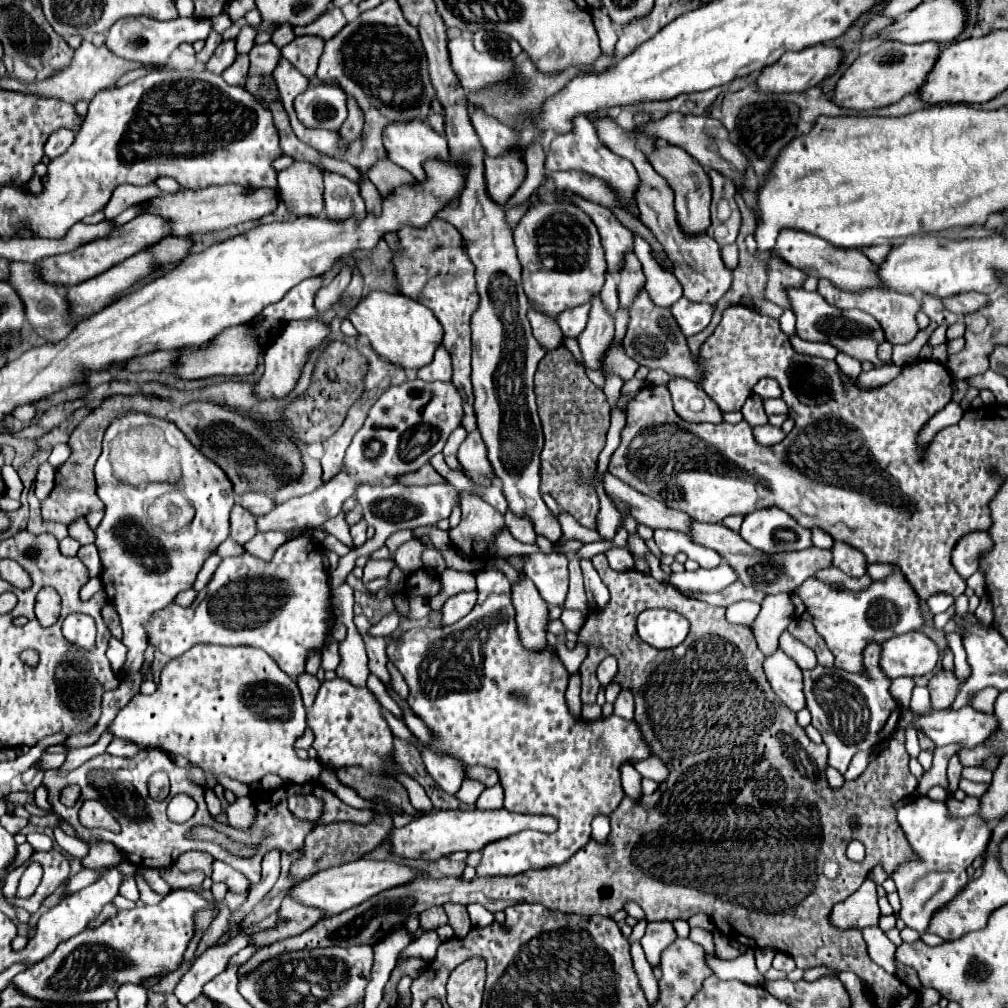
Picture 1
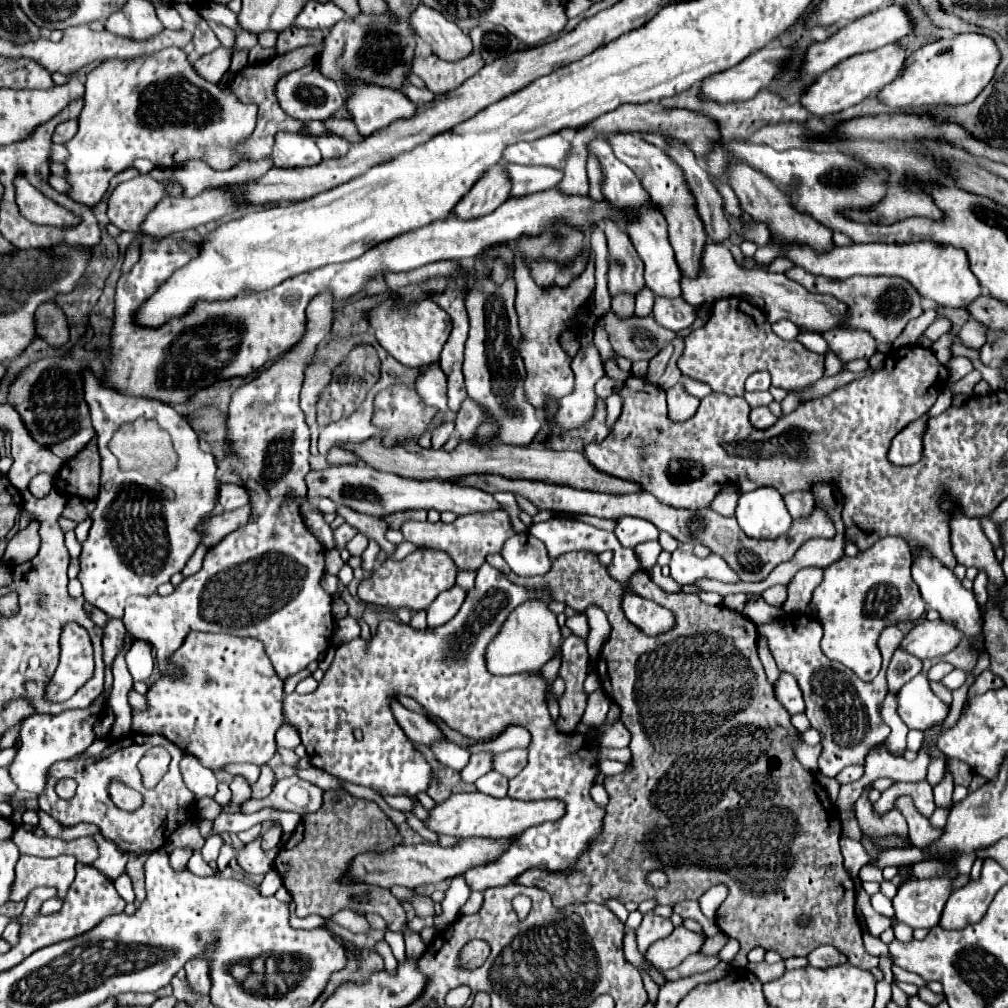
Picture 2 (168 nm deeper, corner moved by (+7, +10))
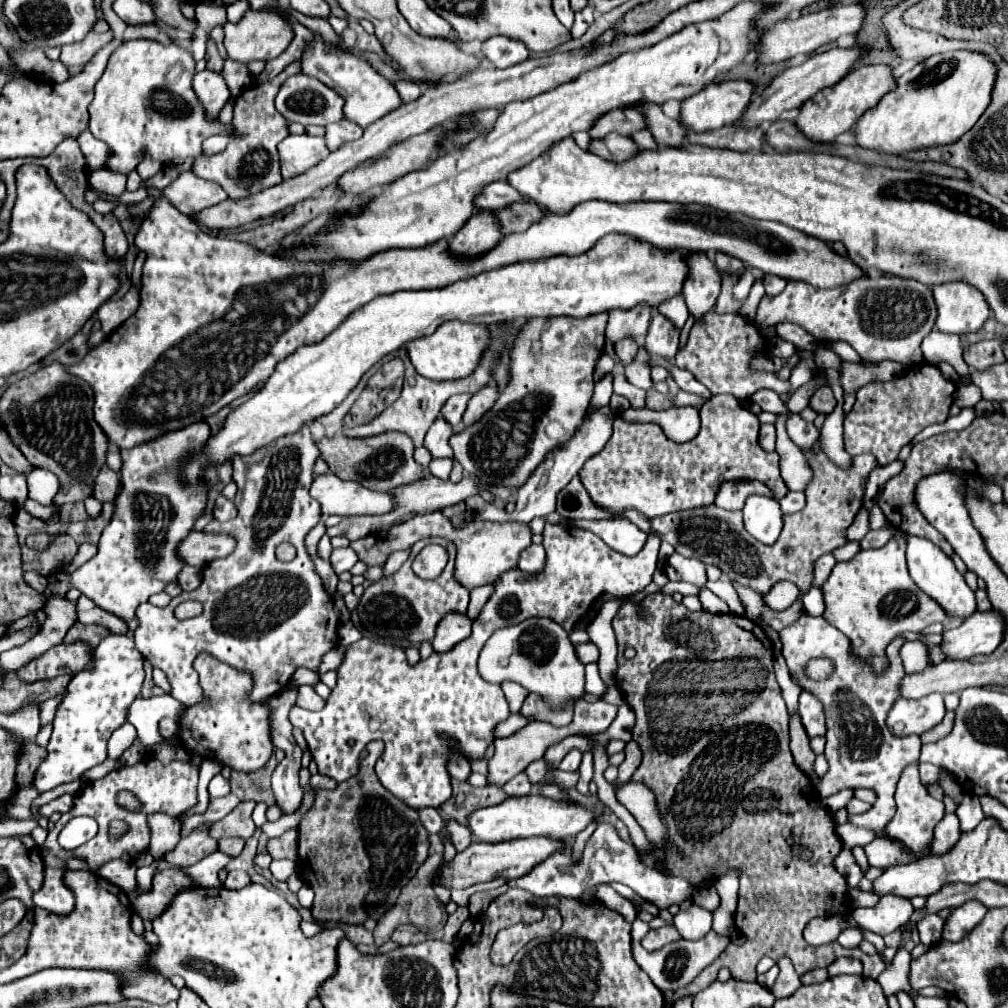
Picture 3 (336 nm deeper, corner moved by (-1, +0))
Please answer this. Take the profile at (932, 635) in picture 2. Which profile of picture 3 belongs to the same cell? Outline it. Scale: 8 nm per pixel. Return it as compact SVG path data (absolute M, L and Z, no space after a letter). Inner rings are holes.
M975 611L963 621L961 627L943 631L941 649L945 651L945 661L971 659L975 655L985 655L995 651L1003 637L1003 619L997 611Z

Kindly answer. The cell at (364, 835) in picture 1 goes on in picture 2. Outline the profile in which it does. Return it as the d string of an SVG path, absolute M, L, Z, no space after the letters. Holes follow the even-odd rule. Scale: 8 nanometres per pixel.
M329 789L323 793L323 805L311 815L303 815L297 829L291 833L281 853L275 859L275 869L283 877L283 885L297 903L297 917L307 917L311 913L329 919L337 911L349 909L355 913L377 913L381 915L391 931L401 931L407 945L407 957L421 957L427 949L421 935L407 927L405 911L401 903L391 895L389 889L375 885L343 885L341 877L347 873L351 861L365 851L383 853L401 845L395 823L383 813L383 809L369 799L357 799L343 789ZM359 841L371 841L361 843Z

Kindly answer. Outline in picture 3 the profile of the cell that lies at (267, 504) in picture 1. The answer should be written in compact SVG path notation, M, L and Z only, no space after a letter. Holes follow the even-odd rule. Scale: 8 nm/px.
M219 495L217 501L215 501L213 515L215 515L217 521L231 521L231 519L237 517L237 507L235 507L235 503L231 499Z

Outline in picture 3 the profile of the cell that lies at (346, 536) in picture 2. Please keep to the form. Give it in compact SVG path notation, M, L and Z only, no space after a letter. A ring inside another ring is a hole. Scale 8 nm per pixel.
M341 547L341 549L333 549L333 555L331 555L331 565L333 565L333 571L339 575L343 571L349 571L355 563L357 563L357 553L351 549L351 547Z

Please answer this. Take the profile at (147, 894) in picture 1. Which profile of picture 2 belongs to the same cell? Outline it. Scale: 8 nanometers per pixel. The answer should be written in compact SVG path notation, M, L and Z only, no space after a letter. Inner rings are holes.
M131 852L126 864L126 872L133 879L133 889L135 889L137 901L145 899L145 873L143 866L147 857L148 854L145 852Z

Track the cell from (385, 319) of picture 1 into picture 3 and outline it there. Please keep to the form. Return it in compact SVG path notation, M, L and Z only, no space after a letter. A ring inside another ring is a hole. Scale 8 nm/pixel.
M443 323L437 327L429 339L415 339L413 343L407 343L407 355L415 367L415 371L427 379L433 381L447 381L447 379L461 379L475 371L477 361L487 347L489 333L481 325L473 323Z

